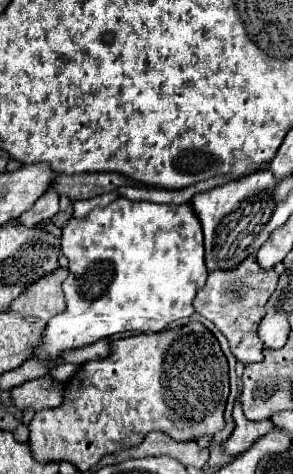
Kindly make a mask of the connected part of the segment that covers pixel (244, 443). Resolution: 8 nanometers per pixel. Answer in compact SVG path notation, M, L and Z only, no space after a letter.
M237 361L236 373L238 377L238 400L233 407L233 419L235 419L235 431L233 435L223 443L223 449L229 453L229 455L239 455L243 451L247 451L259 437L263 437L265 429L273 429L275 425L271 421L249 421L243 413L241 406L241 393L242 393L242 375L244 371L244 365Z

